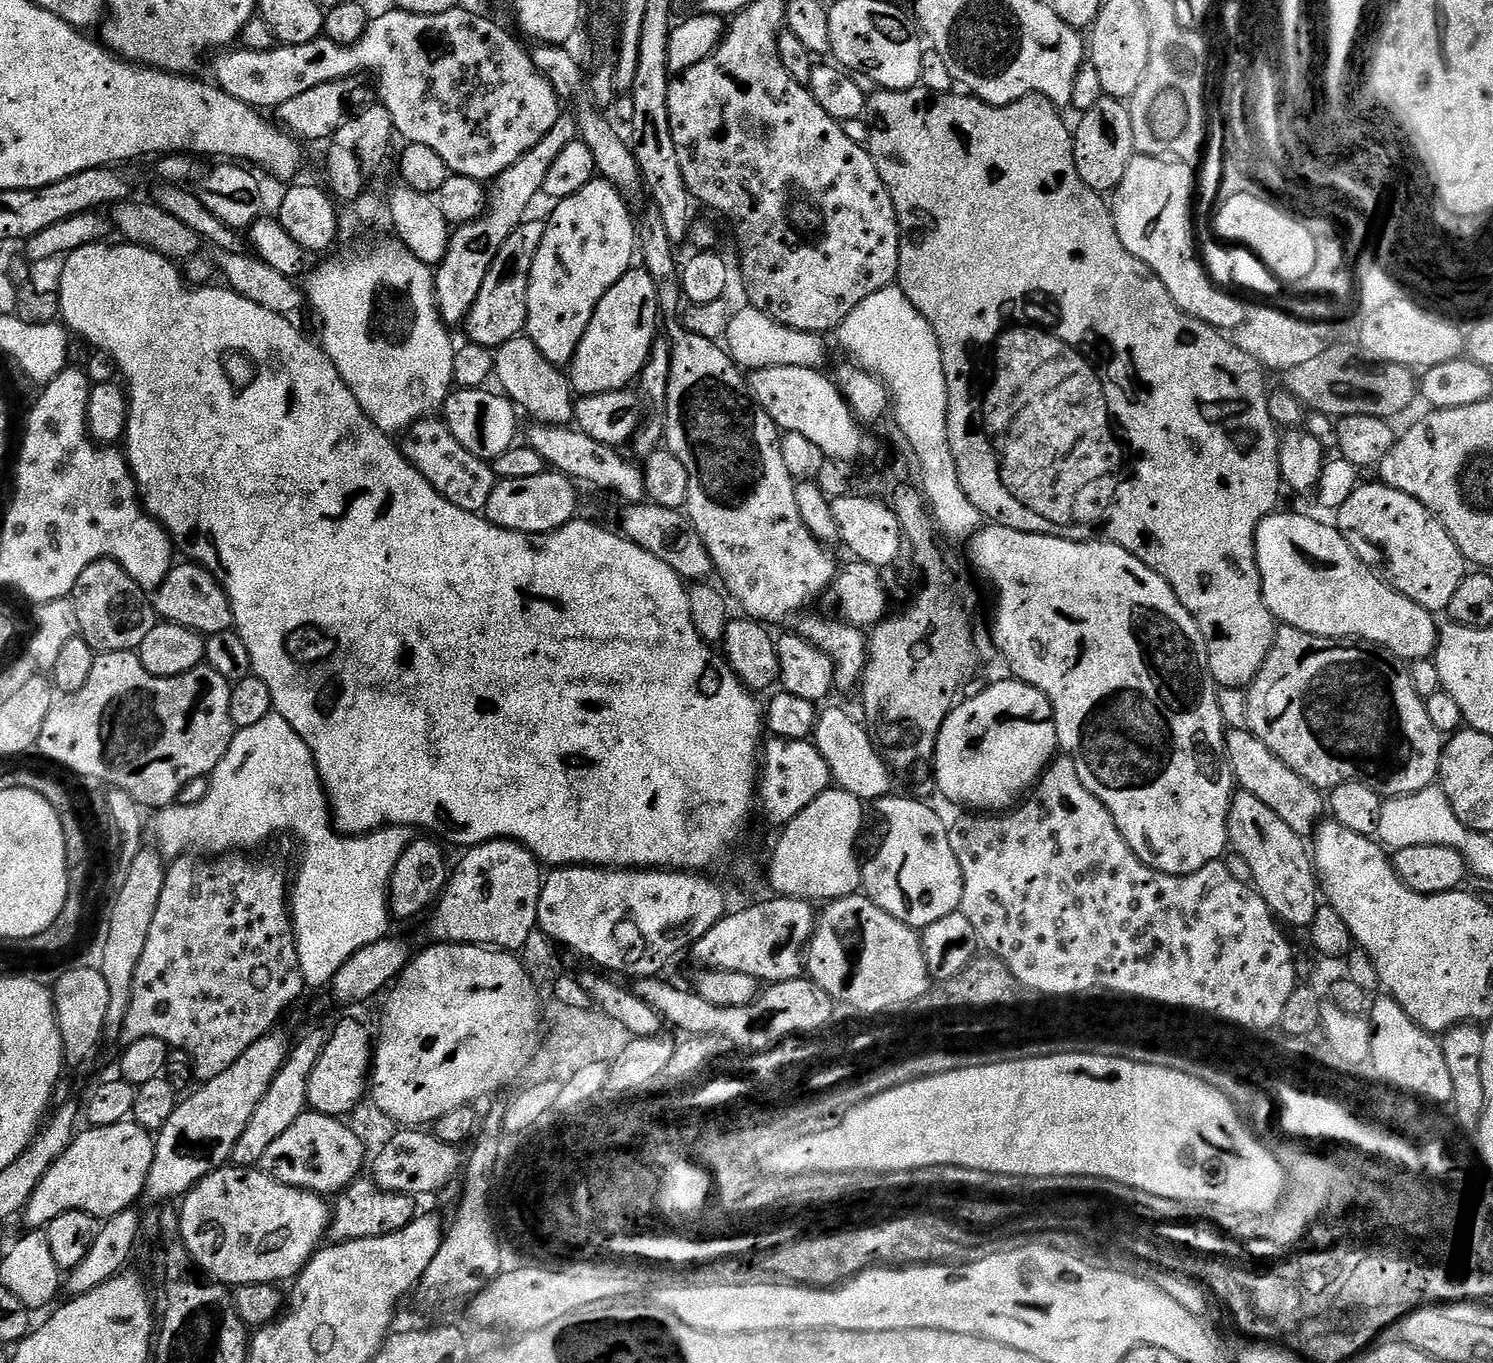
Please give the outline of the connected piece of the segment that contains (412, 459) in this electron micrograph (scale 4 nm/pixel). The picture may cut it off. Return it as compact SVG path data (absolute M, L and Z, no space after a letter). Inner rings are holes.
M425 418L413 424L403 437L402 455L413 468L424 475L426 482L445 496L456 508L467 512L483 513L486 502L490 502L490 494L494 487L494 472L487 463L475 460L469 452L448 449L450 437L444 422L438 418ZM436 419L436 420L432 420Z

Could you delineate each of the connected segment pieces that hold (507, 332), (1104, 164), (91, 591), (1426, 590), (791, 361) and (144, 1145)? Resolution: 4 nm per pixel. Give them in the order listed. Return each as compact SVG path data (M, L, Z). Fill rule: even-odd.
M525 219L498 250L474 304L467 314L467 319L462 324L463 330L468 331L468 336L472 339L469 341L475 347L495 350L506 342L517 339L525 331L528 307L524 297L528 294L528 275L532 269L534 254L538 254L538 246L542 246L544 225L543 219Z
M1101 98L1093 108L1082 113L1079 119L1071 133L1072 157L1076 163L1078 178L1097 194L1111 194L1116 191L1122 174L1134 158L1132 118L1119 99Z
M96 560L82 570L70 597L70 609L75 631L93 653L131 652L144 641L144 616L135 598L128 593L133 588L123 568L112 560Z
M1383 482L1375 483L1361 483L1357 486L1350 498L1346 498L1346 502L1335 513L1334 524L1343 543L1351 548L1353 556L1361 565L1372 569L1381 564L1384 567L1383 579L1395 592L1402 593L1407 600L1413 600L1427 612L1443 613L1450 606L1450 598L1454 598L1454 590L1458 590L1462 579L1462 557L1456 543L1448 537L1448 532L1440 525L1439 520L1422 506L1422 502L1388 487Z
M744 306L744 309L737 313L735 311L729 317L727 330L722 338L733 363L752 372L770 366L817 368L824 358L824 346L821 342L823 339L819 335L783 327L751 306Z
M133 1122L101 1128L85 1127L83 1131L81 1136L80 1133L73 1135L71 1146L56 1159L50 1170L46 1170L42 1182L38 1182L38 1186L30 1194L22 1211L25 1229L44 1230L52 1219L68 1211L84 1212L91 1218L109 1218L131 1209L136 1204L135 1200L144 1196L144 1183L152 1165L153 1137Z

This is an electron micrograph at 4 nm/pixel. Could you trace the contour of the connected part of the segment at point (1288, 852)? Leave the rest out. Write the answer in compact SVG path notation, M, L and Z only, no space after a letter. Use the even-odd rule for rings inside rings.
M1240 794L1237 800L1235 797L1231 801L1228 810L1227 832L1231 851L1236 851L1248 863L1248 872L1252 875L1253 882L1256 883L1255 891L1263 900L1265 909L1275 919L1277 916L1278 919L1285 920L1286 923L1293 924L1296 928L1307 929L1312 919L1316 917L1318 885L1315 875L1310 871L1309 861L1308 864L1304 861L1305 841L1289 830L1269 808L1262 806L1262 802L1258 802L1256 798L1247 794Z

